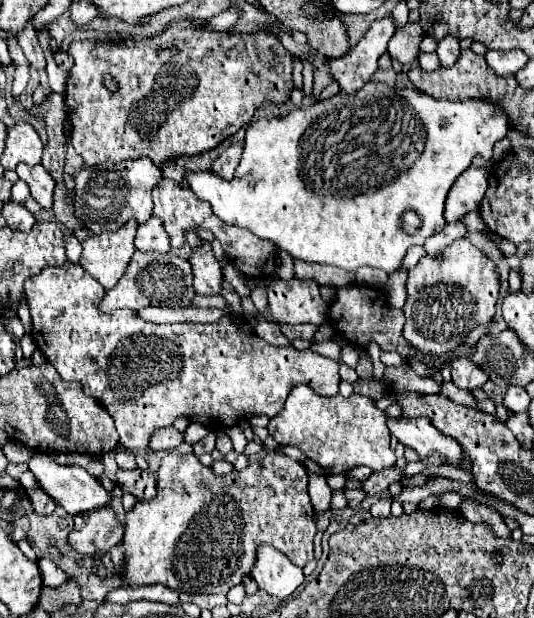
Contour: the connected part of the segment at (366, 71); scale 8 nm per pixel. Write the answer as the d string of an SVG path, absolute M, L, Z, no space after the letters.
M392 16L380 18L372 22L364 38L344 58L332 58L328 62L334 80L346 94L354 94L372 78L372 74L378 70L376 62L386 52L394 32L396 32L394 18Z

